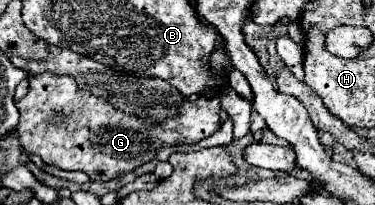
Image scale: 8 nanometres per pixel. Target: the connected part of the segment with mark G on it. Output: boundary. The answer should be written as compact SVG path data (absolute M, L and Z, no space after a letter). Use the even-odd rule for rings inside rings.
M42 73L30 79L28 95L16 103L20 111L18 137L24 151L40 155L46 165L68 171L84 171L92 181L108 181L154 159L158 143L196 143L216 133L222 125L220 95L217 92L215 89L202 93L196 103L184 101L178 117L152 123L114 109L102 97L94 97L92 93L80 89L72 77ZM54 113L62 113L66 121L62 125L54 125L50 121Z

